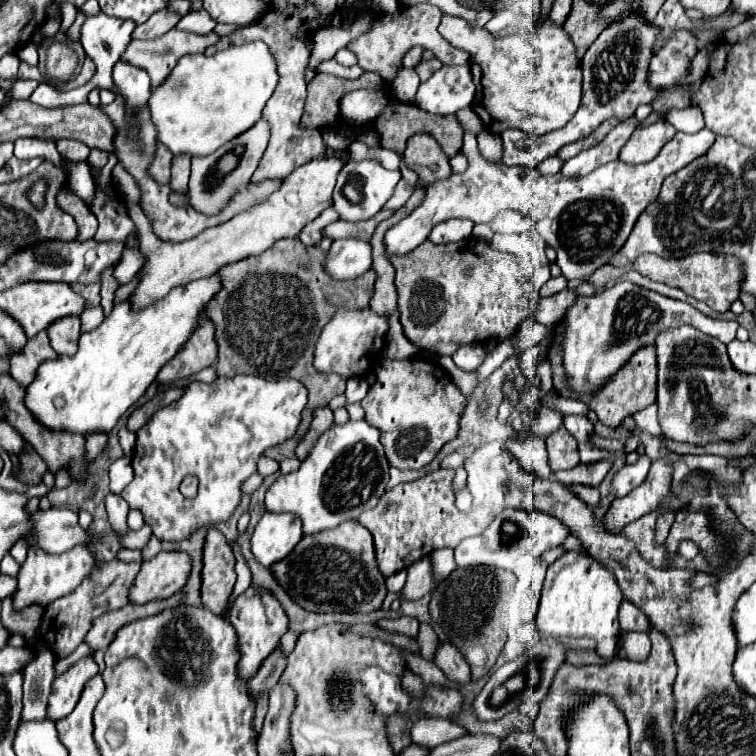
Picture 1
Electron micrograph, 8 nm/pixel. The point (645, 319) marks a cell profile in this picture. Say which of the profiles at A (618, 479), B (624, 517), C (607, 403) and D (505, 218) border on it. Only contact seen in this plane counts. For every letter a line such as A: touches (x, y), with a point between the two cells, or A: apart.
A: apart
B: apart
C: touches (618, 370)
D: apart

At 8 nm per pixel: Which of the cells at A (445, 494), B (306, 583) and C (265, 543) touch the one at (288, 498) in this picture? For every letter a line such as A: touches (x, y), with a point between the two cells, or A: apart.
A: touches (374, 506)
B: touches (331, 527)
C: touches (292, 513)

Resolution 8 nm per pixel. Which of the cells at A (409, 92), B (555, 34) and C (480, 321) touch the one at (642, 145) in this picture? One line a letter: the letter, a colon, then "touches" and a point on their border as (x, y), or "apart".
A: apart
B: apart
C: apart

